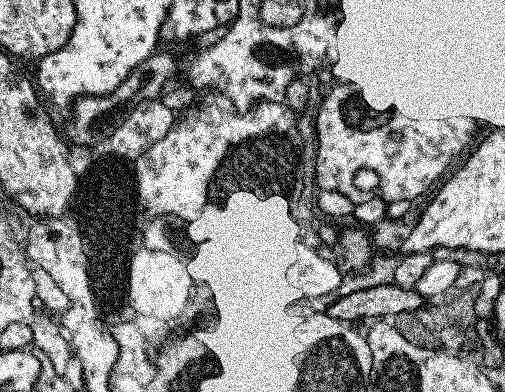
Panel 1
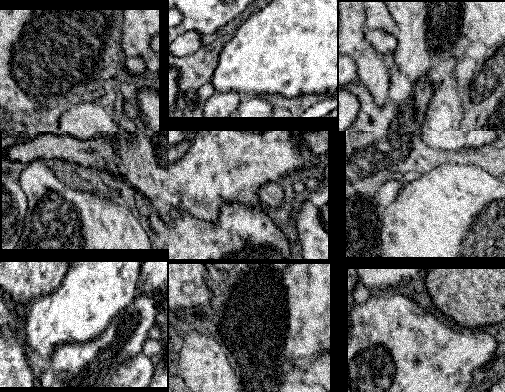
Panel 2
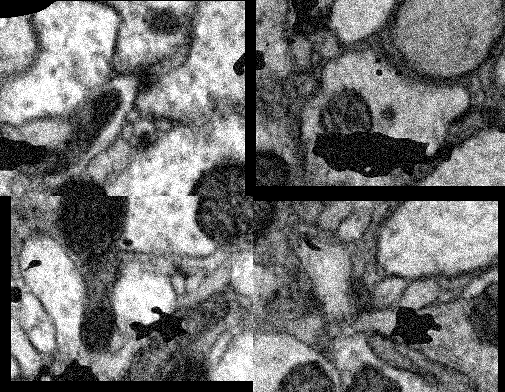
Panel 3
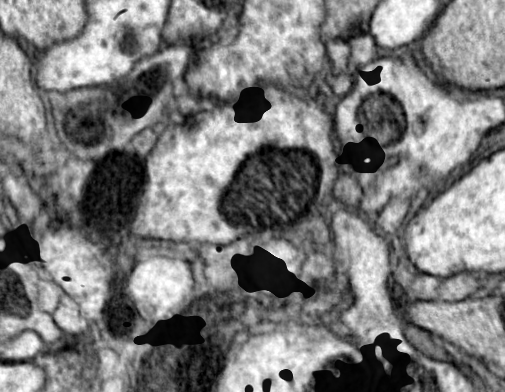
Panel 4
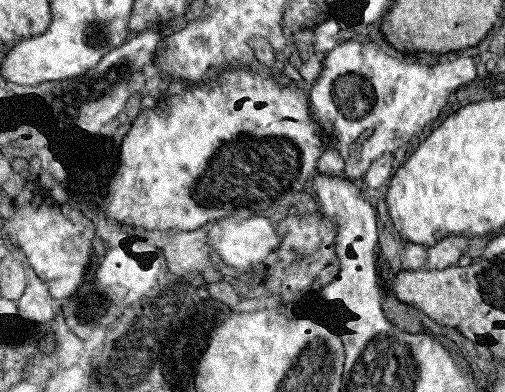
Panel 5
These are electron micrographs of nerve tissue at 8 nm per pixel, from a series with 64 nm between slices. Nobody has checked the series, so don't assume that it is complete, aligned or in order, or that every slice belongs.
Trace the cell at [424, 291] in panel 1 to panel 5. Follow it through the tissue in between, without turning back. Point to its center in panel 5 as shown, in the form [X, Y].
[448, 253]

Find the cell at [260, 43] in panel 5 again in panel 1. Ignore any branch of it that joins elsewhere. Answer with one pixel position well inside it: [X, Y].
[296, 93]

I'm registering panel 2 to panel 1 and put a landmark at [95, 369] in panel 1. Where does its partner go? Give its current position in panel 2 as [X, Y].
[418, 108]

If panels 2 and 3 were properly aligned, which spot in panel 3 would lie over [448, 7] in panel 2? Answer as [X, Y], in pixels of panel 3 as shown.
[101, 303]

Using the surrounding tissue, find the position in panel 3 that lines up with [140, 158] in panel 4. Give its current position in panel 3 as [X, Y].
[97, 182]

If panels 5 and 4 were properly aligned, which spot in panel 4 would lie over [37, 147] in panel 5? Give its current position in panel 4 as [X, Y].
[57, 162]

